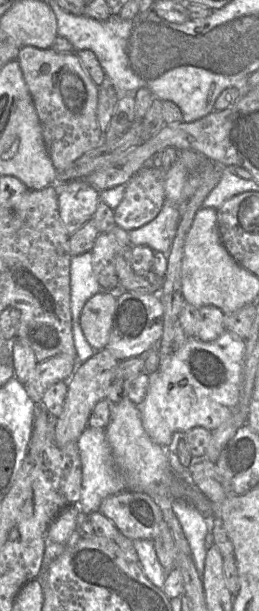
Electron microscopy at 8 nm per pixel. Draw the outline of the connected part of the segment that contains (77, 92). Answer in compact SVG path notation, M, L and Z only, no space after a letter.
M26 45L19 49L16 60L32 96L48 154L56 170L63 171L103 140L96 115L99 86L93 82L76 52L58 53L52 48Z

